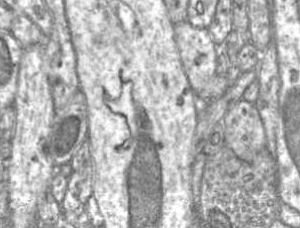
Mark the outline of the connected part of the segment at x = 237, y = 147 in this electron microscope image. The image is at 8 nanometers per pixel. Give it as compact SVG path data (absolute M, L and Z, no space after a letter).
M241 99L223 117L224 146L251 162L266 147L266 135L254 104Z

